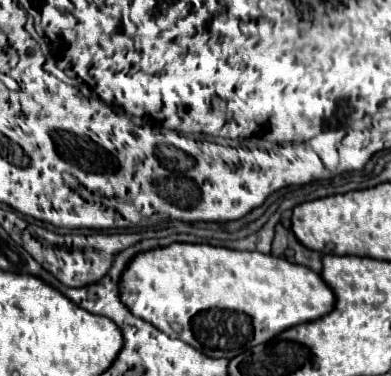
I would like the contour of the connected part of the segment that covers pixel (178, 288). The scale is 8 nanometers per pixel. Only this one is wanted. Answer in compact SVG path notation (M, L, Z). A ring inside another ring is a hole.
M172 243L136 255L126 267L120 279L122 301L136 315L156 325L168 337L180 339L208 357L232 359L260 343L274 339L278 333L294 327L312 323L334 309L334 291L324 279L304 265L288 263L286 259L264 255L258 251L234 251L212 245Z

